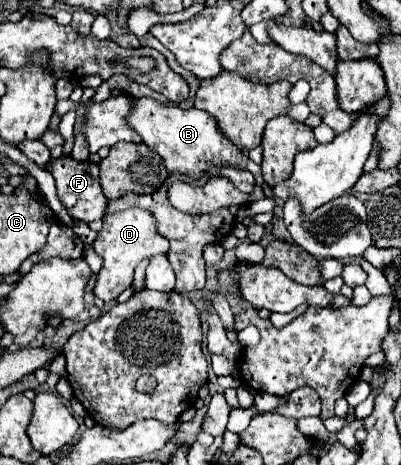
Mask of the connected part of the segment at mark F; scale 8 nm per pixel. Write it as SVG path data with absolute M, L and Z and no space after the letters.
M61 157L57 161L47 163L47 171L55 179L59 201L63 203L63 207L69 211L69 215L73 219L85 221L85 223L91 223L95 219L103 219L105 207L107 207L107 197L103 195L103 191L99 187L99 167L95 163L87 163L87 161L81 163L71 157Z

